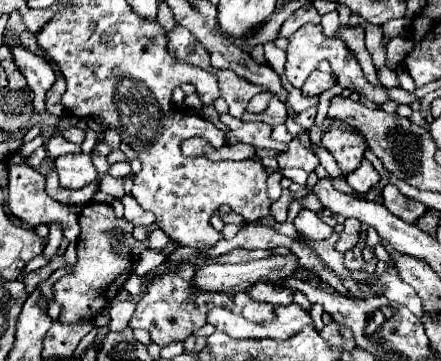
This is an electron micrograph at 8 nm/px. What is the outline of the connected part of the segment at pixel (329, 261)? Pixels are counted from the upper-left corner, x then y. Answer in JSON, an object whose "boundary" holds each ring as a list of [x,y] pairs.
{"boundary":[[[332,234],[328,240],[322,240],[320,244],[312,244],[308,240],[304,240],[304,242],[308,246],[312,246],[324,263],[336,273],[341,274],[348,270],[344,265],[344,254],[335,249],[335,244],[338,242],[338,234]]]}

